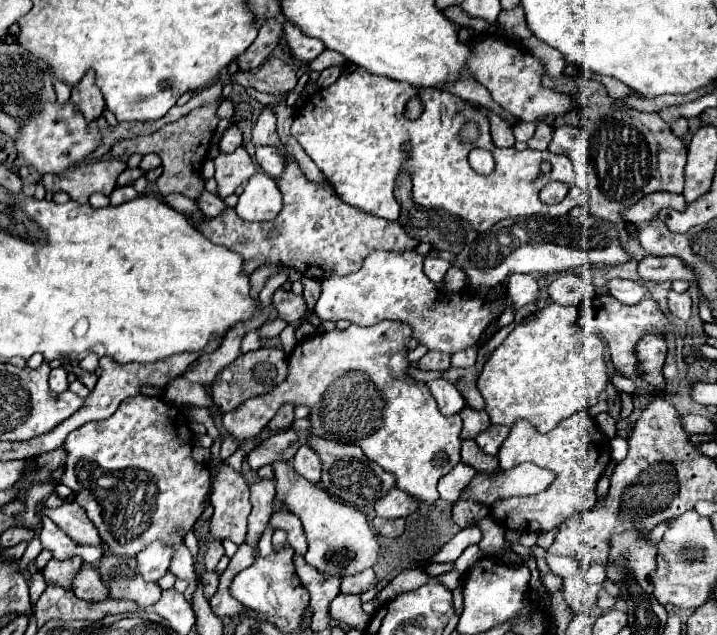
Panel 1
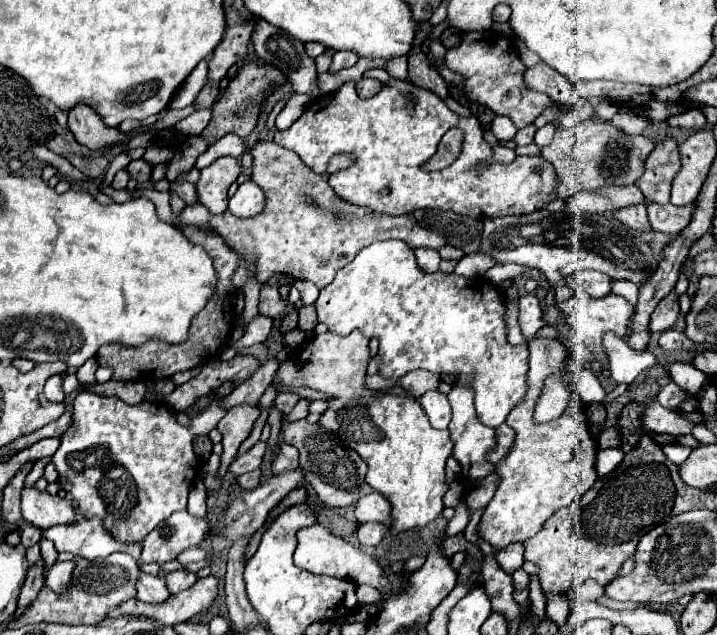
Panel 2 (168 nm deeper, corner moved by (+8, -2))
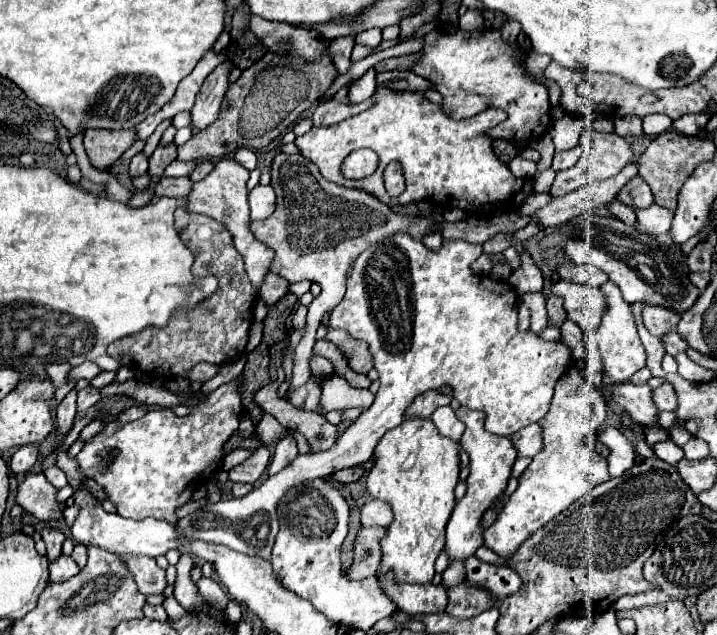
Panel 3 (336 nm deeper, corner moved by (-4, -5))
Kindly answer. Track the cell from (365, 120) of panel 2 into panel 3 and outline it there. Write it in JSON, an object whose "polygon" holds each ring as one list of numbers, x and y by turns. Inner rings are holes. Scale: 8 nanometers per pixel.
{"polygon":[[376,87,372,99,374,105,354,117,330,127,312,127,306,135,296,137,294,143,300,153,318,165,324,179,342,187,362,189,390,207,432,201,446,209,458,207,470,217,490,217,490,211,498,204,501,204,501,211,517,210,534,193,532,179,516,179,492,151,488,129,506,119,504,111,488,109,468,119,452,119,440,105,428,101,420,93,392,91,386,87],[362,147,378,153,380,165,376,173,360,181,344,179,340,175,344,157],[392,161,398,161,404,169,406,191,400,197,388,197,384,189,384,169]]}

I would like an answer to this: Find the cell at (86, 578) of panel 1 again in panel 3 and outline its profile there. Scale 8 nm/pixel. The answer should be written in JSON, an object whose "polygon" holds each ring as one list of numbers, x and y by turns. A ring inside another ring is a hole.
{"polygon":[[62,555,60,559,56,559,56,563,50,563,50,581,54,581,54,583,68,581,68,579,76,577,78,573,80,573,80,567,76,565,76,561,72,557]]}

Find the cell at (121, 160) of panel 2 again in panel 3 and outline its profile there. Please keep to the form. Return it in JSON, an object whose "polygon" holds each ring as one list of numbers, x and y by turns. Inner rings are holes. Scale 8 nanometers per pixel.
{"polygon":[[167,119,163,121,161,124,159,124,154,133,146,140,146,144,142,153,144,153,144,155,146,155,147,158,149,158,155,151,155,149,160,143,164,131,171,126,171,122,172,119]]}

